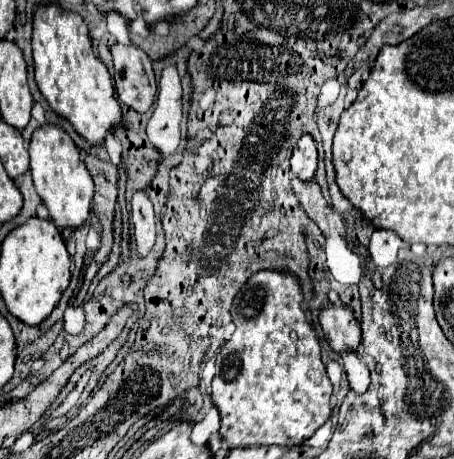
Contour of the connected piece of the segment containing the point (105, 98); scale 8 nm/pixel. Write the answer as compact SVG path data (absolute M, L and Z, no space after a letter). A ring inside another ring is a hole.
M56 4L38 8L34 16L32 48L36 82L42 96L50 108L68 120L90 146L102 146L110 132L114 132L118 126L126 126L120 104L114 96L110 74L106 66L94 56L88 28L78 14L64 12Z

